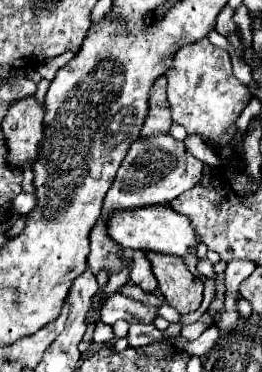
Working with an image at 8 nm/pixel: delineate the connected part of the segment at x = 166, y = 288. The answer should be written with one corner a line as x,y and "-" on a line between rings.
147,254
153,266
153,274
159,282
159,290
165,296
167,304
173,306
181,316
197,310
203,300
201,280
187,270
179,256
167,254

